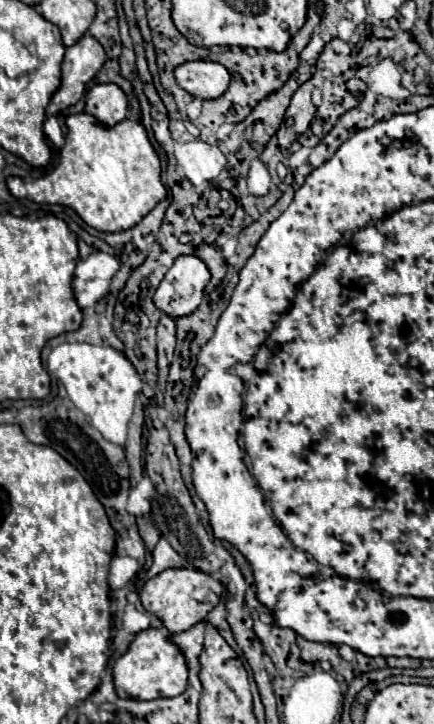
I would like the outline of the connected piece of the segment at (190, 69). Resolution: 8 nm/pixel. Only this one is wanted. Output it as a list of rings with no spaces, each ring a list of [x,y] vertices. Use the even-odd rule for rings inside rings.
[[[190,61],[174,69],[176,83],[198,99],[216,99],[230,85],[230,73],[226,67],[214,61]]]

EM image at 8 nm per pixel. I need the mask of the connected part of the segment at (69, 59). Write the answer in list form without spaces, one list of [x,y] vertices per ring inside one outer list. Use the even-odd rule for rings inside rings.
[[[84,35],[78,43],[68,47],[62,61],[62,85],[47,106],[46,116],[57,115],[66,107],[75,105],[86,93],[86,85],[94,79],[104,61],[106,53],[102,45],[90,35]]]

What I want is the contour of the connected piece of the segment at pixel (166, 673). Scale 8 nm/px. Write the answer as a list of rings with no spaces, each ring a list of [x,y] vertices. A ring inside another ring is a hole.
[[[160,629],[136,633],[128,651],[114,663],[114,689],[120,699],[158,699],[184,693],[188,683],[188,667],[180,649],[164,637]]]

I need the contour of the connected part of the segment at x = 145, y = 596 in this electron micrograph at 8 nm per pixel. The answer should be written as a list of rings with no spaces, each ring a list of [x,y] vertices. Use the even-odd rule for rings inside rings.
[[[166,569],[166,573],[146,581],[144,589],[140,591],[140,601],[144,609],[156,615],[170,633],[182,633],[206,619],[206,615],[218,605],[220,593],[220,581],[212,579],[208,573],[196,569]]]

